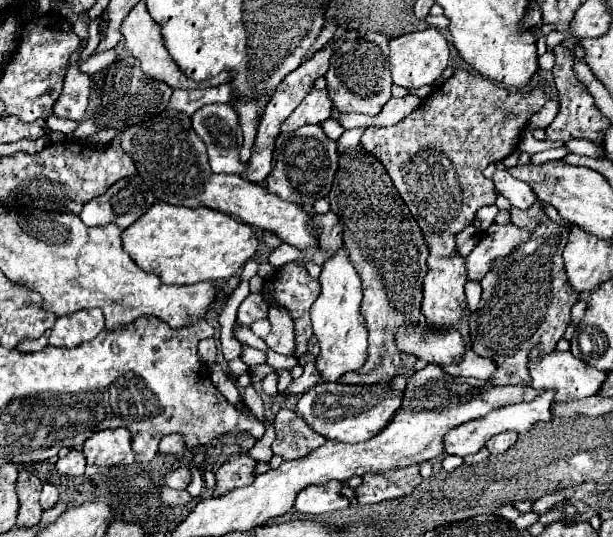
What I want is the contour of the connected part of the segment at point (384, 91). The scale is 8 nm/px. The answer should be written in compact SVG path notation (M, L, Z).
M368 32L356 40L344 40L334 46L332 52L332 64L326 78L326 90L328 98L332 100L332 106L340 112L358 112L376 116L382 106L390 100L390 64L388 64L388 38L380 32Z

